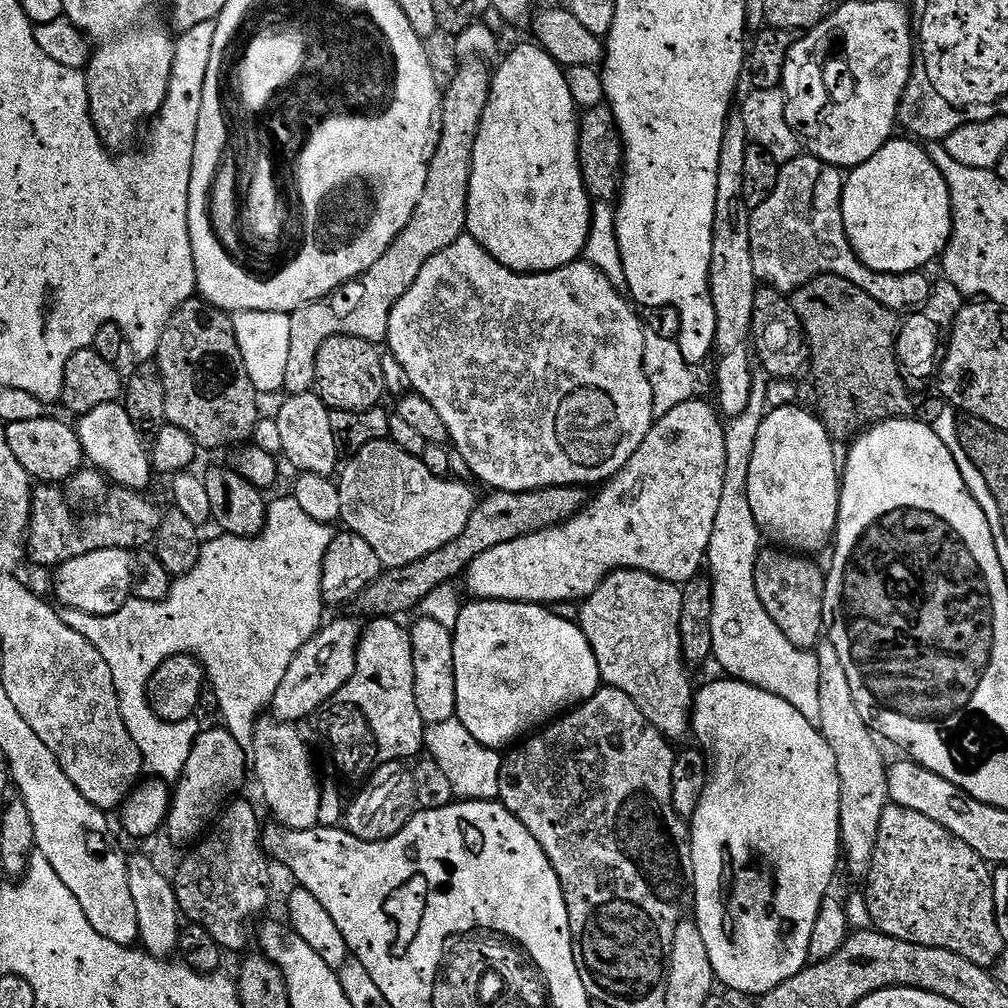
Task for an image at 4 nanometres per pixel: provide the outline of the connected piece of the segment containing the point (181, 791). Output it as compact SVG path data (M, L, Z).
M205 727L190 750L186 770L175 781L172 806L168 810L166 833L176 844L197 843L209 831L210 825L224 811L244 784L244 775L250 772L249 753L240 745L235 731Z

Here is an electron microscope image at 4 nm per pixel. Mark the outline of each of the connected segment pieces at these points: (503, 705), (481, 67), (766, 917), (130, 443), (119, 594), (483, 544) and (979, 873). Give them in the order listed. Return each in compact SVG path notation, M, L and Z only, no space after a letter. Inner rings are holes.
M477 599L468 603L461 607L452 633L456 679L455 719L460 720L462 726L466 726L466 730L470 730L470 734L482 742L482 746L507 749L569 710L585 704L595 692L600 691L602 681L598 658L594 658L594 650L579 623L558 618L548 606L542 604Z
M464 62L461 64L464 65L453 74L448 88L446 84L442 92L438 113L438 135L435 137L434 147L431 149L428 161L426 190L422 190L422 198L418 202L418 206L414 210L414 218L410 218L406 230L402 230L398 234L398 238L394 238L390 250L386 250L386 254L382 254L382 258L378 258L378 262L374 262L374 266L370 266L370 270L362 273L357 280L350 281L343 288L324 297L323 300L310 302L291 313L290 355L286 365L286 382L283 387L283 391L288 396L306 395L313 391L316 382L316 355L322 342L335 336L353 336L373 342L387 341L390 314L394 310L398 298L402 298L402 294L406 294L406 290L410 290L410 286L414 286L418 274L422 274L422 266L426 266L426 262L430 262L430 258L434 258L434 254L446 250L446 246L450 246L458 237L465 235L468 227L468 187L470 186L470 170L474 158L474 142L492 86L490 68L484 65L487 63Z
M719 678L712 680L704 689L699 689L692 708L691 735L701 740L703 747L710 753L710 771L708 784L702 794L698 808L690 818L692 834L692 861L694 862L694 919L698 930L702 930L702 939L706 941L706 950L710 954L710 966L717 981L744 996L759 998L770 990L782 986L794 974L798 974L809 963L810 934L814 934L814 922L825 896L833 891L832 879L836 876L836 867L842 864L842 845L840 842L840 779L838 766L834 762L834 750L830 750L828 740L817 725L811 724L790 702L782 702L766 690L758 690L741 680Z
M123 403L98 406L95 410L83 413L79 420L78 431L85 461L103 472L115 485L137 490L147 489L147 484L154 477L150 448L134 422L130 422L130 414Z
M107 548L94 550L85 556L59 565L55 569L56 596L64 608L82 610L95 616L114 614L132 596L132 565L134 556L126 548Z
M550 486L525 492L489 491L488 497L479 501L466 530L454 542L450 542L434 554L412 562L410 566L389 568L381 571L380 576L360 595L358 607L364 612L373 612L376 618L400 618L403 612L419 609L420 604L438 586L451 584L457 578L463 577L468 567L486 550L494 550L494 546L502 546L506 542L514 542L514 538L522 538L530 534L538 534L538 530L553 528L565 524L583 512L585 504L590 500L583 487Z
M889 803L878 826L872 868L866 877L868 916L876 923L873 924L875 931L922 946L954 950L954 954L962 954L962 958L970 958L970 962L991 969L1006 951L1002 930L998 930L993 875L993 869L987 862L974 854L966 842L954 838L950 830L942 830L938 822L918 814L918 810L906 810Z

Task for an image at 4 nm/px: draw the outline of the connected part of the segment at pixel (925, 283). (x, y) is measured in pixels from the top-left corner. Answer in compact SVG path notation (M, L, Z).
M811 154L795 156L790 162L781 164L778 174L778 186L774 194L762 202L762 206L751 209L750 218L750 254L754 258L754 274L761 285L777 288L785 294L793 294L812 279L822 275L836 275L848 279L875 301L886 306L890 311L903 314L907 308L919 310L924 307L926 298L930 298L933 281L924 277L923 271L906 274L890 274L870 270L852 252L846 238L844 219L842 218L842 198L844 197L845 173L833 164L827 164Z

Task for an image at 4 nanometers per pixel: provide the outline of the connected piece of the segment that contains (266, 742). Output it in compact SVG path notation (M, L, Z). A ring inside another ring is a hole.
M265 714L256 725L256 737L250 749L254 761L254 776L264 791L264 800L272 811L277 825L287 831L310 830L318 825L318 806L322 806L320 789L322 780L316 777L316 768L312 765L312 752L299 732L297 725L276 719L275 715Z

